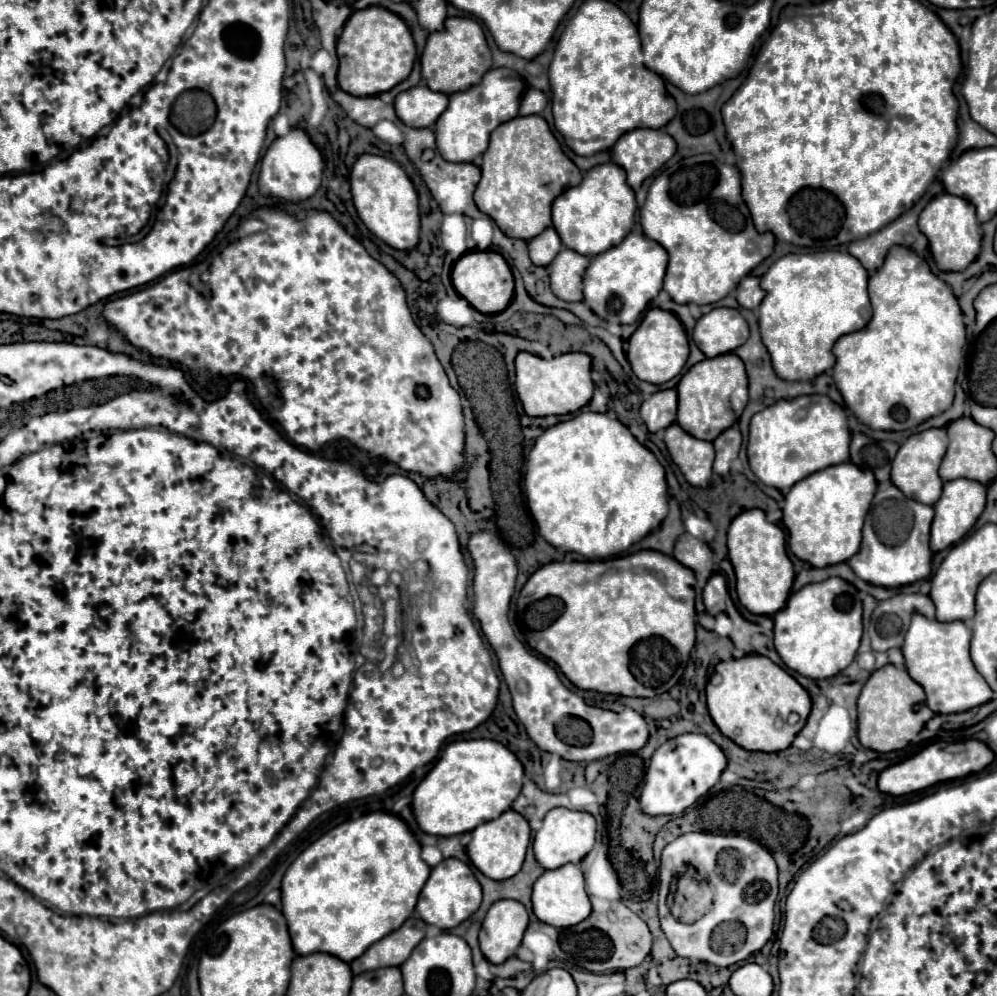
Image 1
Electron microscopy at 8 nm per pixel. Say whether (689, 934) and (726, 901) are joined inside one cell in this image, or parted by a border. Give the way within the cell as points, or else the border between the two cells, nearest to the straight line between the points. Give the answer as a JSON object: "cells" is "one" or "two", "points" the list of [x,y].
{"cells":"one","points":[[709,921]]}

